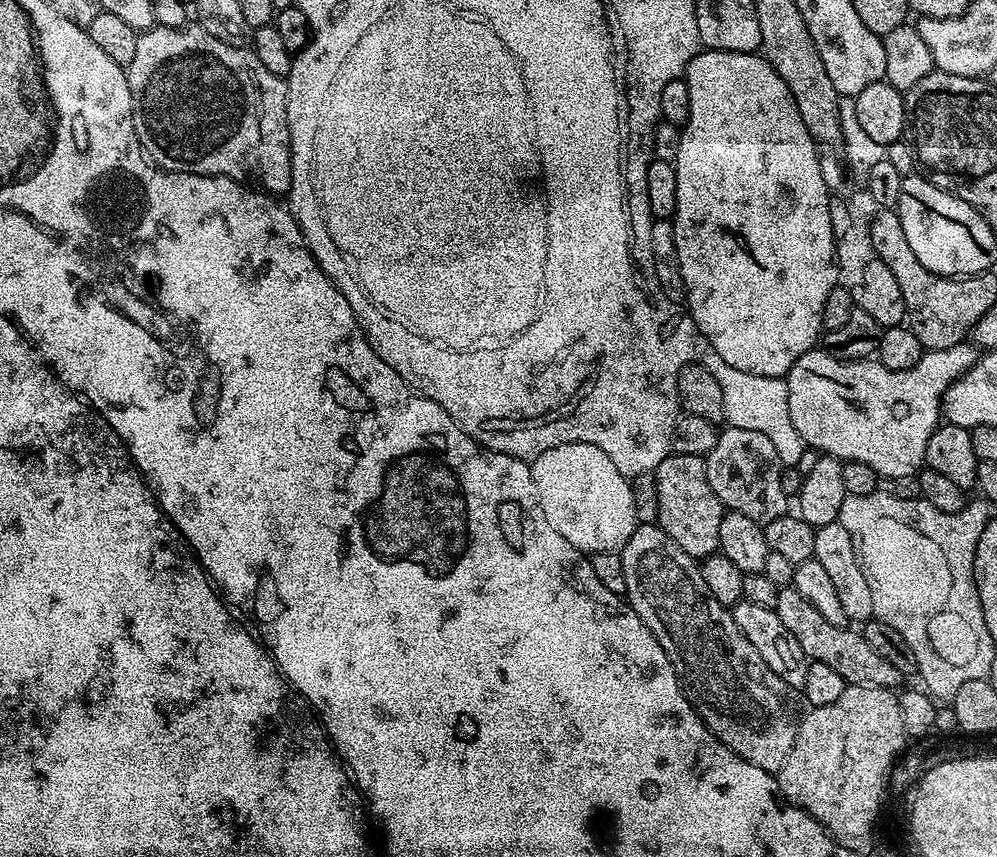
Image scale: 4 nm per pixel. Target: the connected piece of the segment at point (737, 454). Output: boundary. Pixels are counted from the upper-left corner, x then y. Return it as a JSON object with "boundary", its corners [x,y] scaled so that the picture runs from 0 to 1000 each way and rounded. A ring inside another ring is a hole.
{"boundary":[[[727,498],[719,508],[716,525],[706,533],[708,558],[712,562],[712,572],[720,576],[727,594],[740,600],[748,600],[748,604],[756,604],[764,614],[776,604],[787,601],[791,596],[792,581],[784,576],[784,538],[783,524],[768,511],[760,502],[744,502],[743,499]]]}

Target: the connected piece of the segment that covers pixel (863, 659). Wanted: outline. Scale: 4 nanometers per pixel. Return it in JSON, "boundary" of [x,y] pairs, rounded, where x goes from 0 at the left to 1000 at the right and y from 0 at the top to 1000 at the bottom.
{"boundary":[[[782,686],[777,712],[780,721],[784,721],[788,729],[788,735],[792,735],[796,744],[800,744],[800,754],[804,754],[811,771],[828,772],[828,777],[834,777],[840,786],[845,786],[848,799],[860,798],[896,805],[904,802],[902,798],[905,797],[905,790],[902,782],[895,774],[889,772],[885,763],[874,756],[873,749],[869,749],[866,740],[862,736],[854,737],[854,732],[851,730],[842,733],[828,726],[828,721],[824,721],[824,716],[820,716],[820,712],[816,712],[816,707],[812,707],[812,702],[808,702],[808,698],[804,698],[804,693],[800,693],[798,686]]]}

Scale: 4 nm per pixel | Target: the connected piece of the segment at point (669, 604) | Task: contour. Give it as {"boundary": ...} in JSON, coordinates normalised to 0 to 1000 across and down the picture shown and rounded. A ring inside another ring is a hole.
{"boundary":[[[643,611],[635,622],[632,623],[631,630],[626,639],[621,643],[624,651],[624,670],[628,670],[628,699],[634,706],[634,711],[640,716],[640,721],[644,721],[644,726],[656,740],[656,744],[660,744],[660,749],[664,754],[664,758],[668,758],[668,768],[672,768],[672,772],[678,783],[678,790],[682,792],[682,802],[686,804],[686,810],[690,818],[693,819],[699,833],[709,845],[713,854],[718,855],[718,860],[725,866],[731,875],[738,882],[743,882],[748,889],[752,889],[756,894],[760,894],[764,898],[775,903],[781,902],[782,895],[788,889],[788,884],[792,880],[792,875],[798,865],[798,851],[800,848],[799,837],[794,837],[794,831],[790,827],[790,812],[788,799],[782,795],[780,786],[776,786],[776,782],[772,782],[772,777],[768,777],[768,772],[764,772],[760,758],[756,758],[756,754],[752,754],[752,749],[748,749],[748,740],[744,740],[744,735],[740,735],[740,730],[736,726],[733,713],[724,707],[724,702],[720,702],[720,698],[716,698],[716,693],[712,693],[712,688],[708,688],[708,679],[704,679],[704,670],[702,669],[702,659],[693,649],[689,649],[679,635],[666,622],[665,616],[655,611]]]}

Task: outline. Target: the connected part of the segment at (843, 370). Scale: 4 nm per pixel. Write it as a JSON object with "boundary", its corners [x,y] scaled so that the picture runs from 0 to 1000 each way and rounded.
{"boundary":[[[964,399],[957,404],[949,404],[948,406],[937,406],[928,410],[923,417],[923,421],[917,427],[913,427],[913,432],[893,432],[889,427],[885,427],[882,419],[873,420],[842,420],[837,418],[831,411],[825,408],[815,408],[804,413],[804,418],[800,418],[800,422],[796,422],[796,427],[790,434],[788,447],[790,449],[790,473],[792,474],[792,492],[796,492],[796,502],[800,502],[802,513],[809,522],[817,523],[819,527],[835,532],[838,537],[844,539],[848,537],[856,537],[857,539],[869,539],[869,544],[873,544],[873,548],[877,548],[885,558],[909,558],[910,555],[918,555],[928,545],[927,536],[929,534],[929,516],[933,516],[933,506],[937,506],[937,502],[943,498],[945,494],[945,473],[947,470],[947,461],[949,455],[961,441],[965,441],[965,436],[969,436],[978,427],[981,419],[981,407],[974,399]]]}

